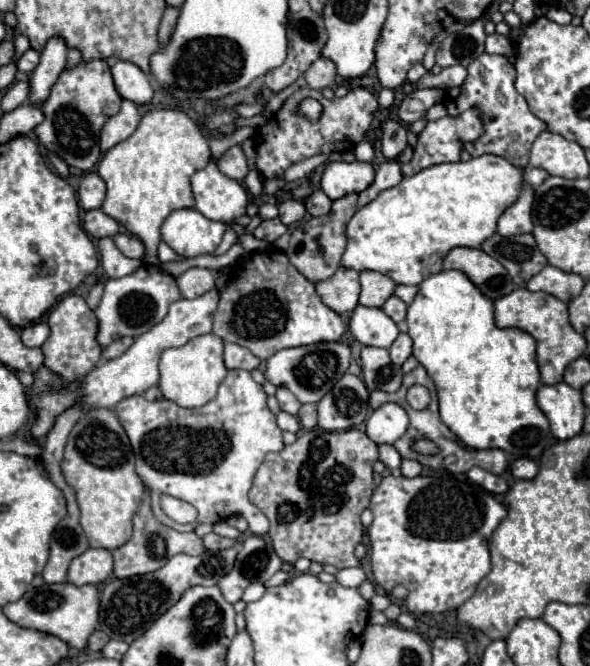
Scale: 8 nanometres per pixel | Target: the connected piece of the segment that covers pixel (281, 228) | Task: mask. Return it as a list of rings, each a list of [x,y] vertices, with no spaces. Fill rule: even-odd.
[[[267,219],[267,221],[261,221],[261,225],[253,231],[253,235],[257,239],[263,239],[263,241],[269,241],[273,243],[277,237],[281,237],[283,233],[287,231],[287,227],[279,221],[279,219]]]

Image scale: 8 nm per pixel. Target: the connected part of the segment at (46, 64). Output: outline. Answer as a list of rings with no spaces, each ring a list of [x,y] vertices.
[[[53,37],[41,53],[41,63],[37,65],[37,69],[29,77],[29,101],[31,101],[31,105],[41,107],[47,101],[53,83],[57,81],[57,77],[65,69],[65,59],[67,59],[65,41],[59,37]]]

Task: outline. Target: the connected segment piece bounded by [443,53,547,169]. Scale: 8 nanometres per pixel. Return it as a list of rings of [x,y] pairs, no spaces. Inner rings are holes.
[[[479,55],[469,63],[469,75],[463,85],[449,89],[445,93],[445,107],[451,117],[461,115],[469,107],[479,107],[483,111],[483,121],[485,121],[485,133],[473,143],[463,143],[463,149],[471,153],[471,157],[481,157],[481,155],[497,155],[507,159],[511,165],[523,169],[529,165],[529,153],[531,145],[537,139],[541,131],[545,131],[545,123],[535,117],[523,95],[517,93],[515,89],[515,67],[507,61],[503,55]]]

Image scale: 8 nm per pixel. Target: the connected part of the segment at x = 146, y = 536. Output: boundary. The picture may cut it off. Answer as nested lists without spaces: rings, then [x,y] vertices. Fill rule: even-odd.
[[[145,491],[143,501],[139,511],[133,517],[133,537],[129,543],[125,543],[123,547],[113,551],[113,559],[115,559],[115,577],[123,579],[123,577],[133,577],[133,575],[143,575],[143,573],[151,573],[159,567],[163,567],[163,563],[173,557],[175,553],[185,553],[185,555],[199,555],[203,553],[203,541],[195,535],[195,533],[179,533],[167,525],[163,525],[153,513],[151,509],[145,509],[145,505],[151,505],[151,497]]]

